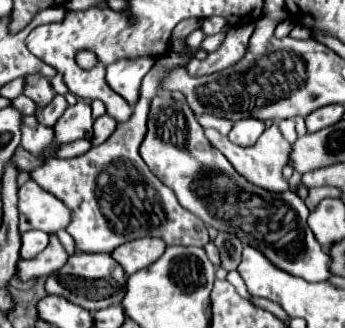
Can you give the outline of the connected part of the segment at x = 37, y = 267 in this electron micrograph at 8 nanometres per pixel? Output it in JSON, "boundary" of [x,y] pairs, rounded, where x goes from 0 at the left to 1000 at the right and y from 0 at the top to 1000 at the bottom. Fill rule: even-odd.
{"boundary":[[[148,713],[148,738],[142,750],[107,774],[96,793],[55,793],[49,799],[49,848],[61,860],[78,860],[90,848],[119,848],[119,841],[142,841],[159,823],[171,823],[188,799],[194,799],[194,768],[183,762],[183,750],[171,744],[165,720]]]}

